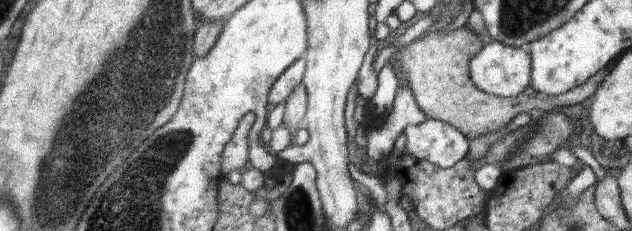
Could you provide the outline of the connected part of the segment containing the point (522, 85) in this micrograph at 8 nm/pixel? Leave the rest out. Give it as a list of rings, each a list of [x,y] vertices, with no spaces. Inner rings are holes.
[[[490,40],[483,45],[481,52],[475,58],[471,58],[469,72],[471,80],[479,90],[495,96],[511,98],[519,96],[529,86],[531,58],[526,48],[507,46]]]

